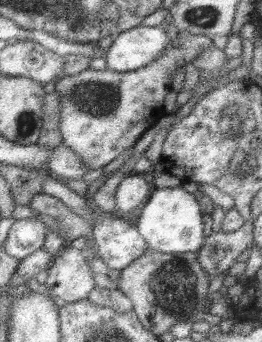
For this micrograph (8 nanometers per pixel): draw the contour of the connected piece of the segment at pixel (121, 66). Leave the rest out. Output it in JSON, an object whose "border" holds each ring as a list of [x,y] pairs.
{"border":[[[137,26],[117,35],[105,57],[109,70],[124,73],[155,62],[169,48],[172,44],[163,27]]]}

